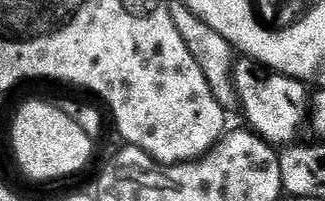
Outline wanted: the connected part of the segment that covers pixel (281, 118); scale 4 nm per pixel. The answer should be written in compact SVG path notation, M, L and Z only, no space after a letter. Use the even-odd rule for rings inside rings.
M242 58L233 65L234 93L237 103L246 115L249 131L275 146L290 146L299 138L302 123L308 120L308 88L300 80L282 76L257 64L255 60Z

